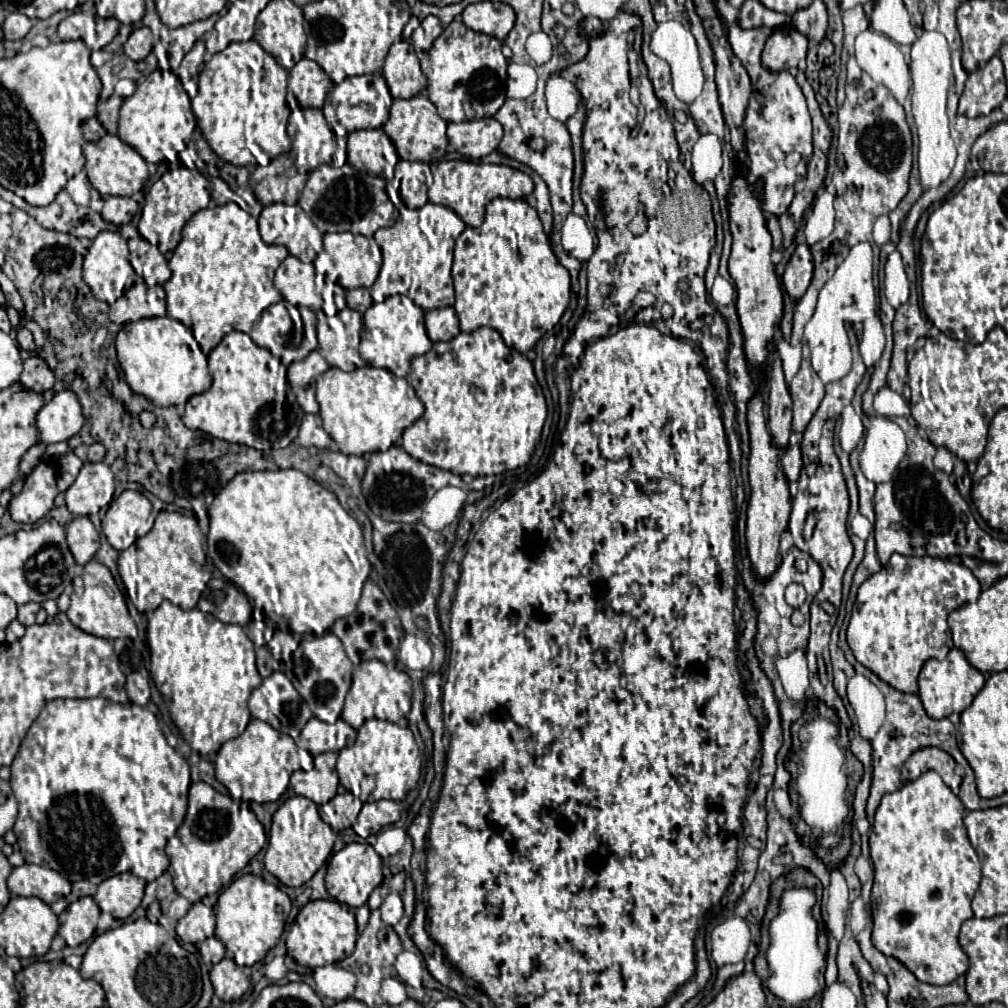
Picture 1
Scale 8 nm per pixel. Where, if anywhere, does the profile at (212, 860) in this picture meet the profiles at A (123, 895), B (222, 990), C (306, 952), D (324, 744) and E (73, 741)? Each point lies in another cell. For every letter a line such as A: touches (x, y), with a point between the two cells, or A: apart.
A: apart
B: apart
C: apart
D: apart
E: touches (178, 828)

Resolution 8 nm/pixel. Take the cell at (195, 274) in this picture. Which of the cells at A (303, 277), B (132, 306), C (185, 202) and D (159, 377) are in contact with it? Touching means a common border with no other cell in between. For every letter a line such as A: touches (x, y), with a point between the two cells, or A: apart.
A: touches (274, 276)
B: touches (165, 300)
C: touches (185, 224)
D: touches (191, 332)

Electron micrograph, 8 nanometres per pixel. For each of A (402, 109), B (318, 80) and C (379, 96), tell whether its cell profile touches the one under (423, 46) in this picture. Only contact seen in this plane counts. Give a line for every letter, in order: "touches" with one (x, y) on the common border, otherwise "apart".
A: apart
B: apart
C: apart

